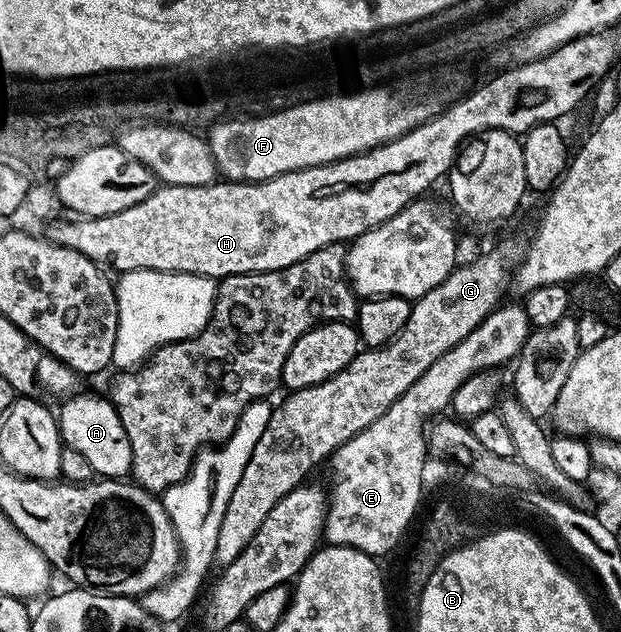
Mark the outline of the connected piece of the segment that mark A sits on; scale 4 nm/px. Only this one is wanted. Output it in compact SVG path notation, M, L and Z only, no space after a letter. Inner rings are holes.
M78 392L60 403L59 429L62 443L68 449L80 452L91 464L94 475L102 479L124 479L132 471L131 440L123 432L123 424L108 397Z

